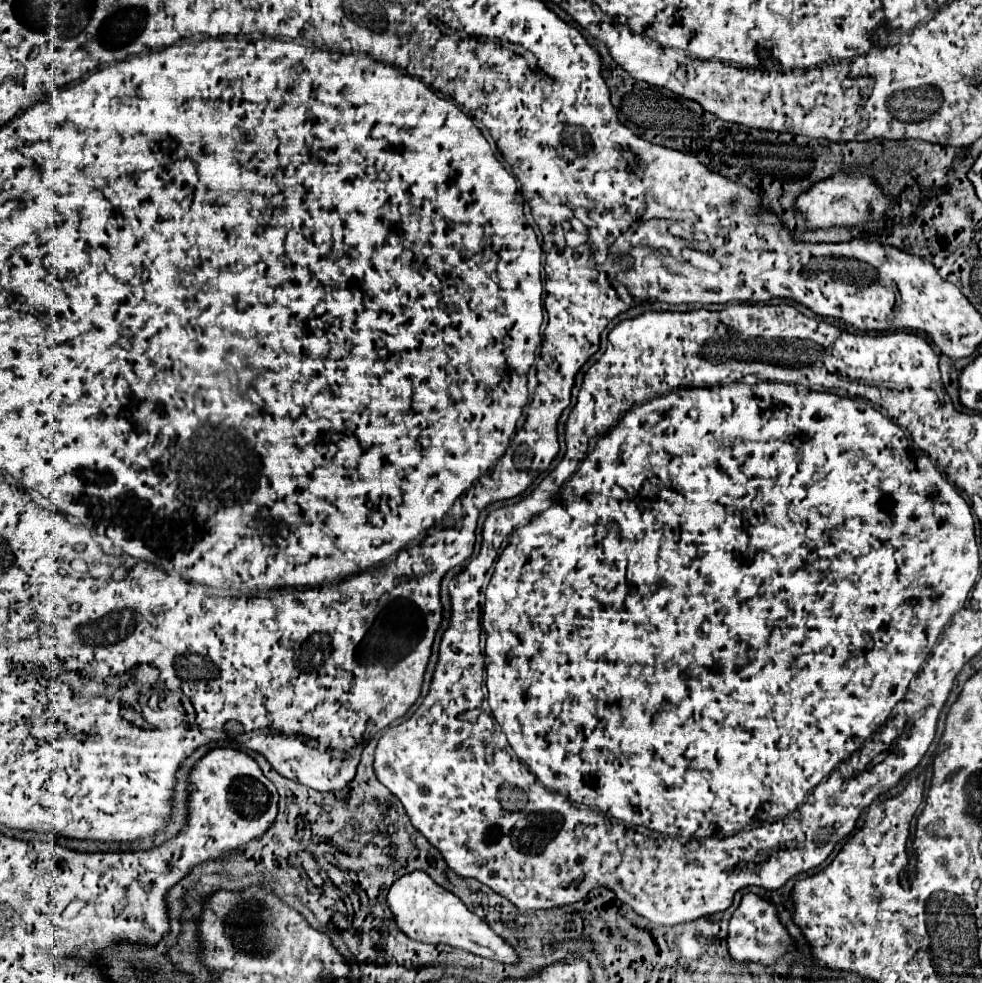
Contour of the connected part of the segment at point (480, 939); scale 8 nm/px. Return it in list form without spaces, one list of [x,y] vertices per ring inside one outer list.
[[[414,871],[410,875],[400,877],[388,893],[388,905],[396,915],[396,925],[410,939],[416,939],[422,943],[444,943],[444,945],[458,947],[506,965],[516,965],[520,961],[514,947],[510,947],[500,935],[496,935],[488,927],[488,923],[484,923],[480,917],[468,911],[466,905],[454,893],[436,885],[426,873]]]

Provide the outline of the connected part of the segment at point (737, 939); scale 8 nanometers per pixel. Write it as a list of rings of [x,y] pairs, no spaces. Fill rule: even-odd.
[[[746,893],[730,919],[728,949],[736,961],[760,961],[764,965],[774,965],[780,955],[792,949],[792,939],[788,937],[786,927],[780,923],[774,905],[760,899],[754,893]]]

